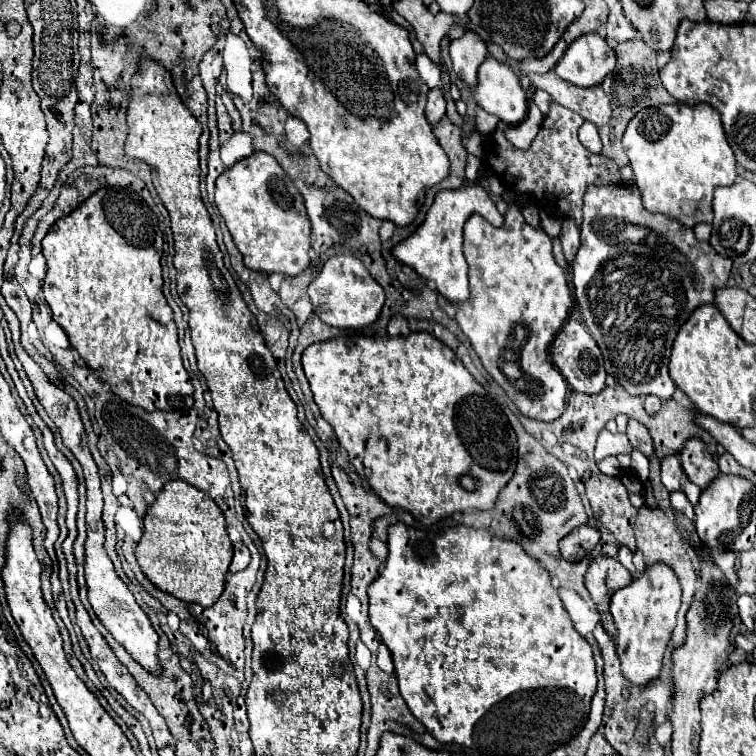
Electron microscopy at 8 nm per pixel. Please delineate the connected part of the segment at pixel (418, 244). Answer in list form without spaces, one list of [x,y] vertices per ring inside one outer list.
[[[468,185],[456,191],[440,191],[426,213],[424,223],[408,239],[392,247],[392,255],[400,263],[412,267],[422,279],[432,281],[436,285],[436,291],[454,305],[464,303],[464,299],[470,297],[466,259],[462,255],[462,227],[472,213],[482,215],[494,227],[500,227],[504,223],[504,217],[498,213],[488,193],[480,185]]]

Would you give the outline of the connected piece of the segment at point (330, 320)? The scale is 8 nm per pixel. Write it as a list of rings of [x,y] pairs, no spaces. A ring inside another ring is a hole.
[[[352,255],[330,257],[316,279],[308,285],[308,295],[314,305],[314,313],[324,319],[324,323],[342,329],[360,329],[372,325],[384,305],[384,289],[372,279],[368,269]]]

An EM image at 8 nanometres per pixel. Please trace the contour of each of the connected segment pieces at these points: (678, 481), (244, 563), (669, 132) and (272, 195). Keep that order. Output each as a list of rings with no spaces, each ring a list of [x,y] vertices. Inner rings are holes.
[[[668,455],[662,459],[662,483],[668,491],[680,491],[684,481],[684,471],[680,459],[676,455]]]
[[[234,543],[234,557],[230,563],[230,573],[238,573],[244,571],[250,563],[250,551],[244,543]]]
[[[674,103],[642,109],[628,123],[622,145],[630,159],[644,207],[652,213],[668,215],[686,227],[710,223],[714,189],[718,185],[732,185],[736,179],[736,159],[726,141],[720,115],[706,103],[696,107]],[[686,201],[694,205],[690,215],[682,209]]]
[[[256,151],[226,169],[216,179],[216,207],[248,269],[284,275],[300,275],[308,269],[310,219],[304,197],[274,157]]]

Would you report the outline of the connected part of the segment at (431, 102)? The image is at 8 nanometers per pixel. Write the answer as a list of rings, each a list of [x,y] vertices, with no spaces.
[[[432,89],[432,91],[428,93],[426,117],[428,117],[428,121],[430,121],[432,125],[446,117],[446,99],[444,99],[444,95],[442,95],[440,89]]]

